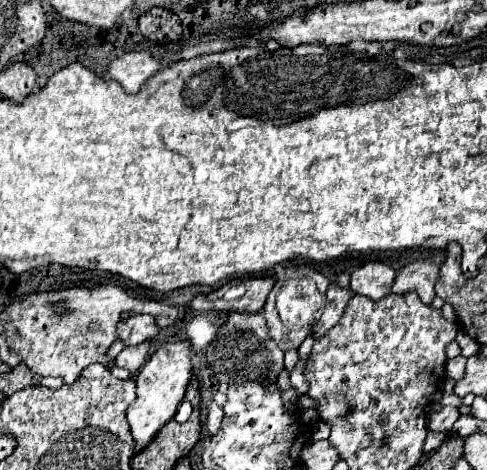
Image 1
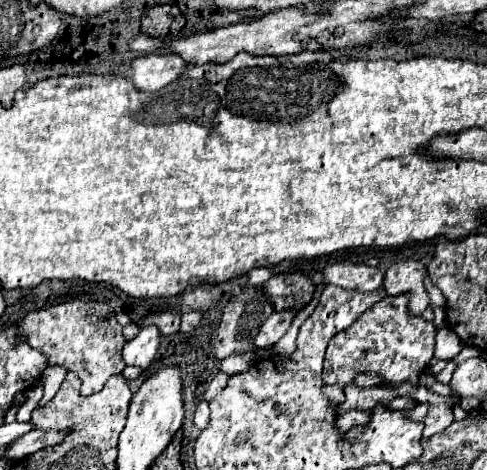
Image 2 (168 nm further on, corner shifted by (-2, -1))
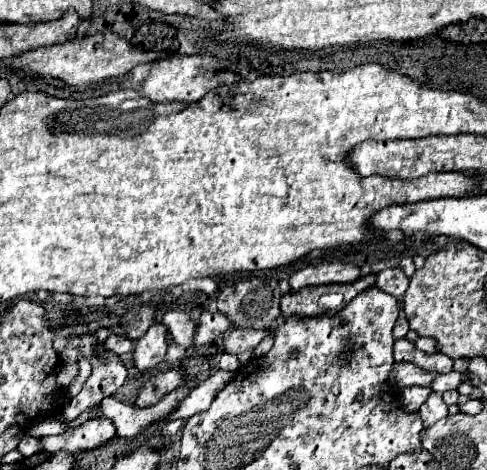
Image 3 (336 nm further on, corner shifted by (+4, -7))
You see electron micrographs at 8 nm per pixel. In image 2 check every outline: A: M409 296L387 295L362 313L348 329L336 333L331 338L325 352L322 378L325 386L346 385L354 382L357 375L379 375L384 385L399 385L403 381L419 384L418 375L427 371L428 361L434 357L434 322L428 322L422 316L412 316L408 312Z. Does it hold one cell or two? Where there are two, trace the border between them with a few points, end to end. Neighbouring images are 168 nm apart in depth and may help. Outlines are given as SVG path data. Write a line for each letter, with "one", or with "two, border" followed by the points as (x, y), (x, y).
A: one

